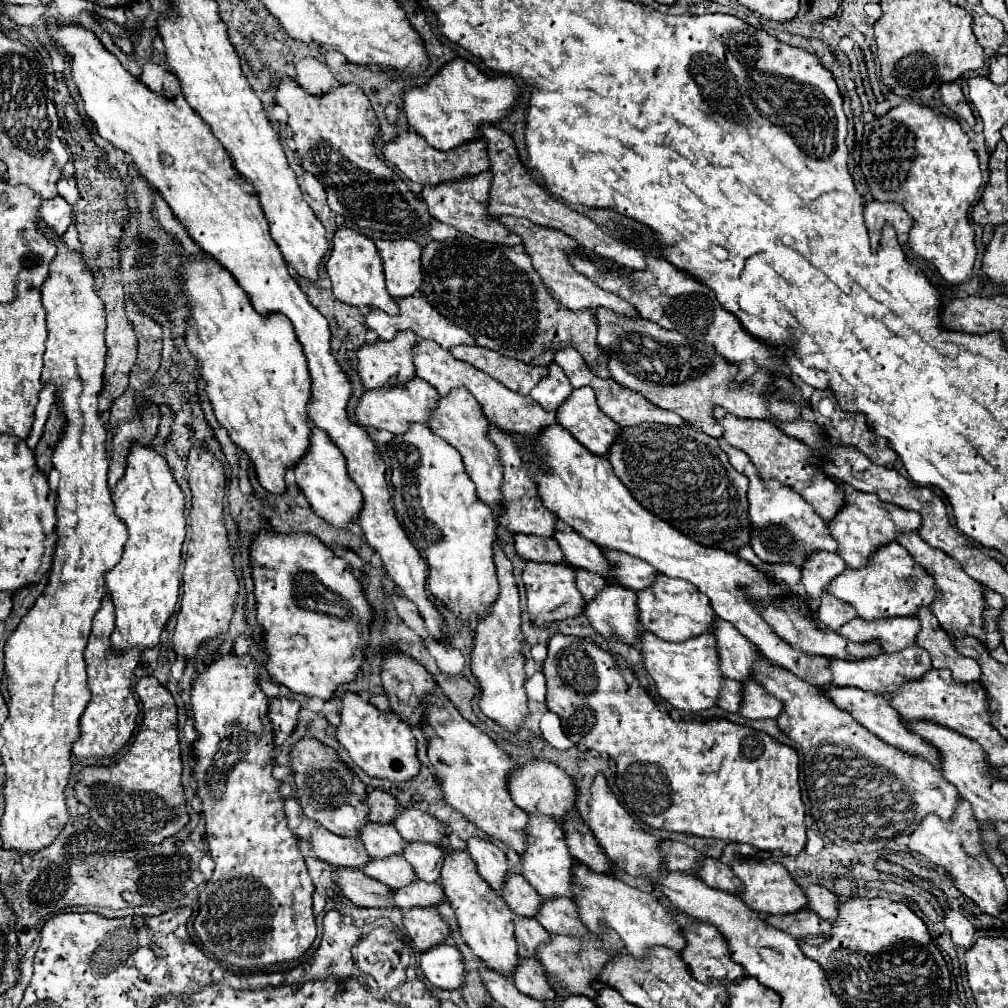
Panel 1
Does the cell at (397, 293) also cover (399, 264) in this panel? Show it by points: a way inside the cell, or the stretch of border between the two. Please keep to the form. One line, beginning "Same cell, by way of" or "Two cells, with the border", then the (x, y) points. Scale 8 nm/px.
Same cell, by way of (402, 289)

